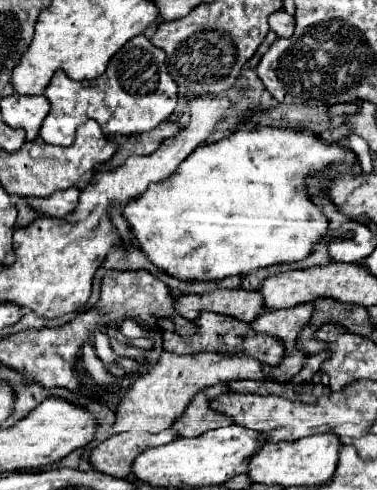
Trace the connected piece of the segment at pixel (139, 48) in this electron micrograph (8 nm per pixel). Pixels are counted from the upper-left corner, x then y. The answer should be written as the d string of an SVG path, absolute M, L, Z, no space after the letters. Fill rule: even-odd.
M133 37L109 61L107 71L91 81L75 81L65 71L55 71L49 87L45 89L51 101L51 111L41 125L41 139L51 145L71 145L79 125L95 119L105 135L121 133L135 135L155 129L161 121L169 119L177 105L177 85L167 75L165 53L151 45L147 37Z

